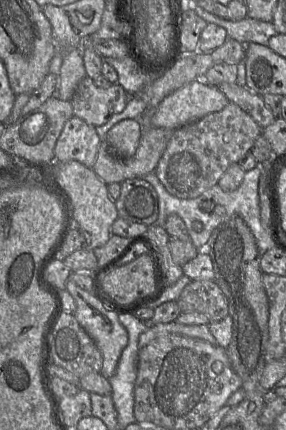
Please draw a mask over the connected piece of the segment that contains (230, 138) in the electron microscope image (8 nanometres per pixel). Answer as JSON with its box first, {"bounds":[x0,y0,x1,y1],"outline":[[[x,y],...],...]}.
{"bounds":[153,103,262,199],"outline":[[[228,103],[220,111],[175,129],[153,172],[171,195],[181,199],[198,197],[216,185],[226,169],[250,151],[261,132],[262,127],[248,113],[234,103]]]}

